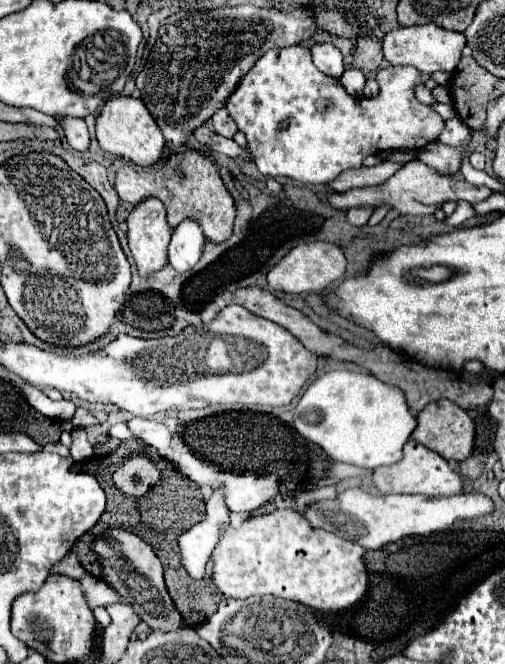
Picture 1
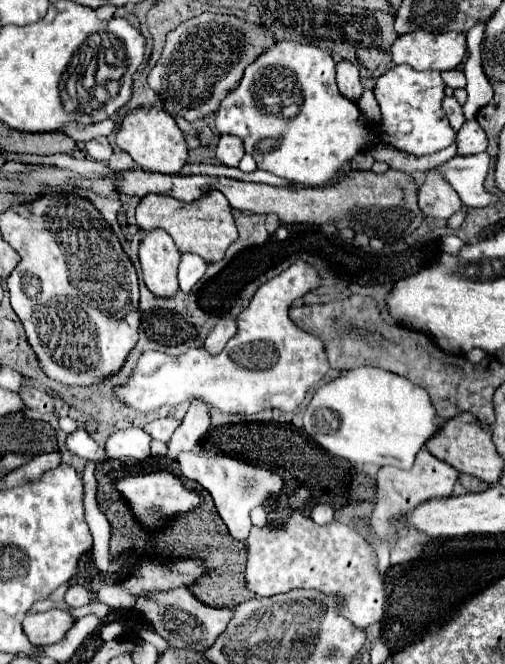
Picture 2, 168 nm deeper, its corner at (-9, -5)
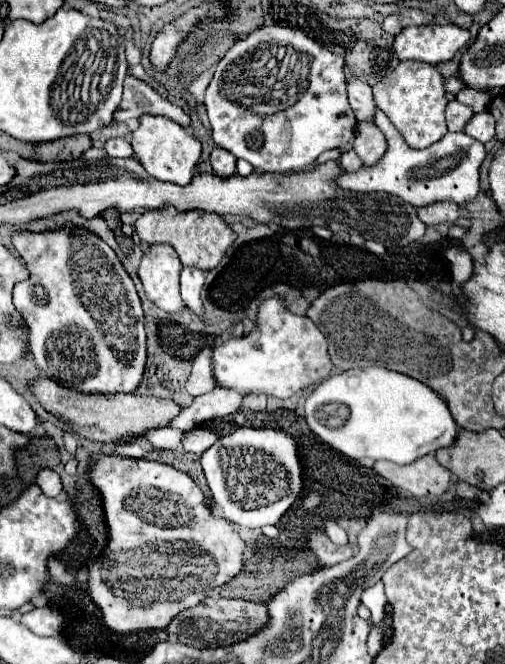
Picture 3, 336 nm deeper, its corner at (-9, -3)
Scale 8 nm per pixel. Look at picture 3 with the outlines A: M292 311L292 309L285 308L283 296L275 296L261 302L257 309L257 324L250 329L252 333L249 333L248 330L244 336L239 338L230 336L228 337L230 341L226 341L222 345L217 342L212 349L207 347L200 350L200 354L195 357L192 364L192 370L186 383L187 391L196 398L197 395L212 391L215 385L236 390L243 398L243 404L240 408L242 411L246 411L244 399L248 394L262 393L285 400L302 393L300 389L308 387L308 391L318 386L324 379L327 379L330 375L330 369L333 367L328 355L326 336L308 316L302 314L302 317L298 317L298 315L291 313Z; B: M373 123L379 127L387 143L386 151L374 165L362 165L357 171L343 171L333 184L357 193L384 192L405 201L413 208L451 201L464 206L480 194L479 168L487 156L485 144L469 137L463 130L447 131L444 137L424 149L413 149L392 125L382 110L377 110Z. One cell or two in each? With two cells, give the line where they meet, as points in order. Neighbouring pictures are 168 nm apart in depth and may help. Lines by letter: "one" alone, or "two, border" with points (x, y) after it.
A: two, border (212, 349), (212, 375), (216, 384)
B: one

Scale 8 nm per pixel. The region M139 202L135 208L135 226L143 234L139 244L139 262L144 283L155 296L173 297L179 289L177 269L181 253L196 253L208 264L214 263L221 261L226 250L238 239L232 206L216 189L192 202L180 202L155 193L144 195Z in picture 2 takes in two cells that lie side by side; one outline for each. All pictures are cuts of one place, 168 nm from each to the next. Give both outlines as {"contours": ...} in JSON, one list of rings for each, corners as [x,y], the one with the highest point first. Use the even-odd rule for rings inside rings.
{"contours":[[[[212,189],[208,194],[192,202],[180,202],[170,196],[148,193],[140,198],[135,208],[135,226],[143,232],[164,230],[172,237],[181,253],[196,253],[209,263],[221,261],[226,250],[238,239],[232,206],[220,191]]],[[[164,230],[142,233],[139,262],[144,283],[156,296],[173,297],[179,289],[177,269],[181,252]]]]}

